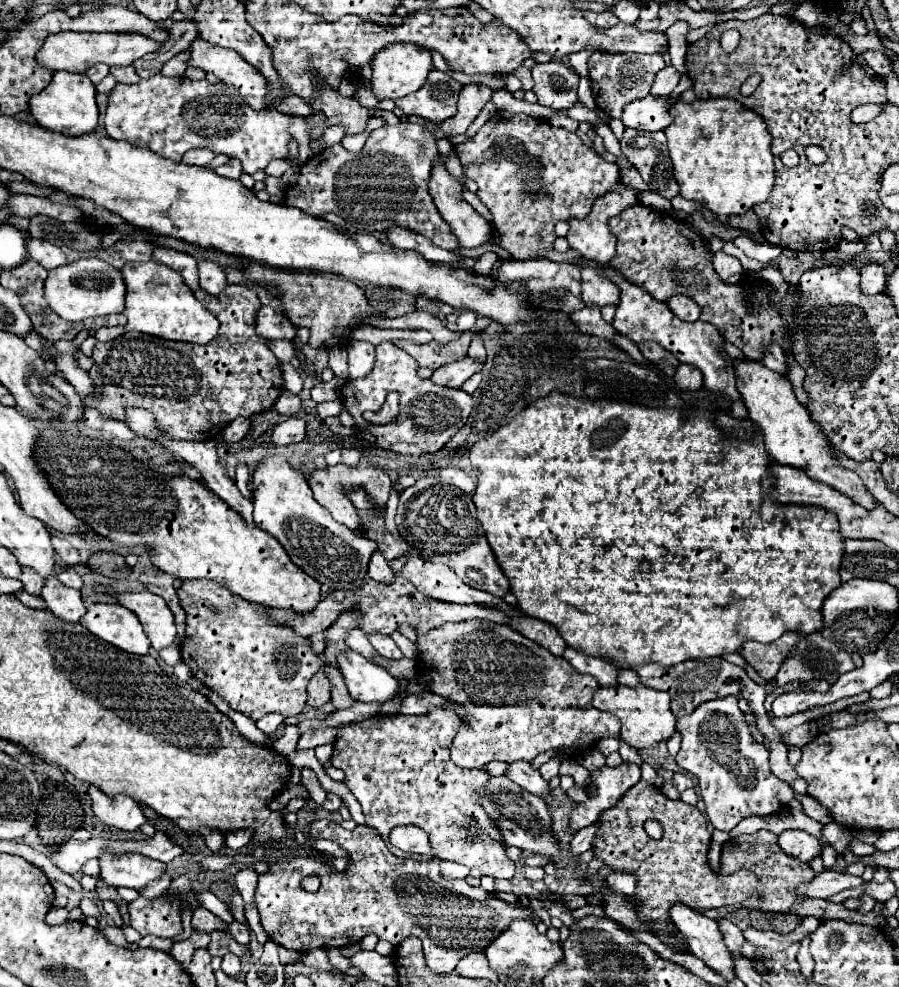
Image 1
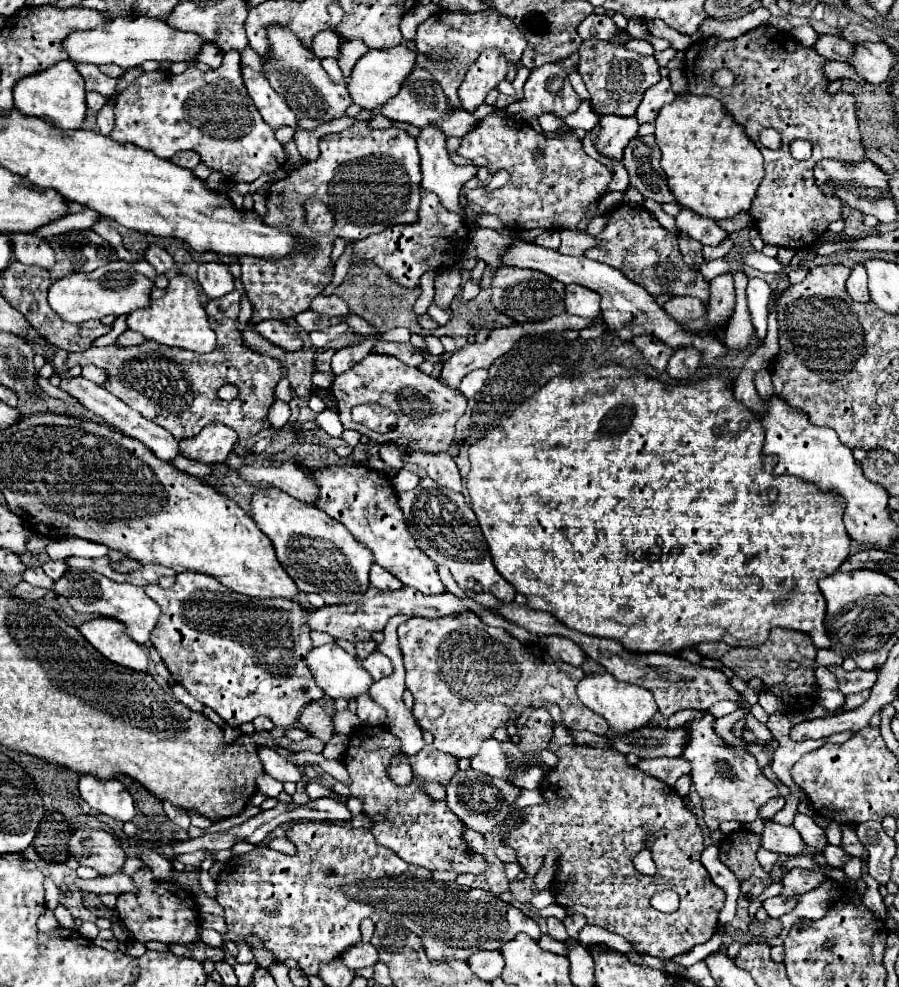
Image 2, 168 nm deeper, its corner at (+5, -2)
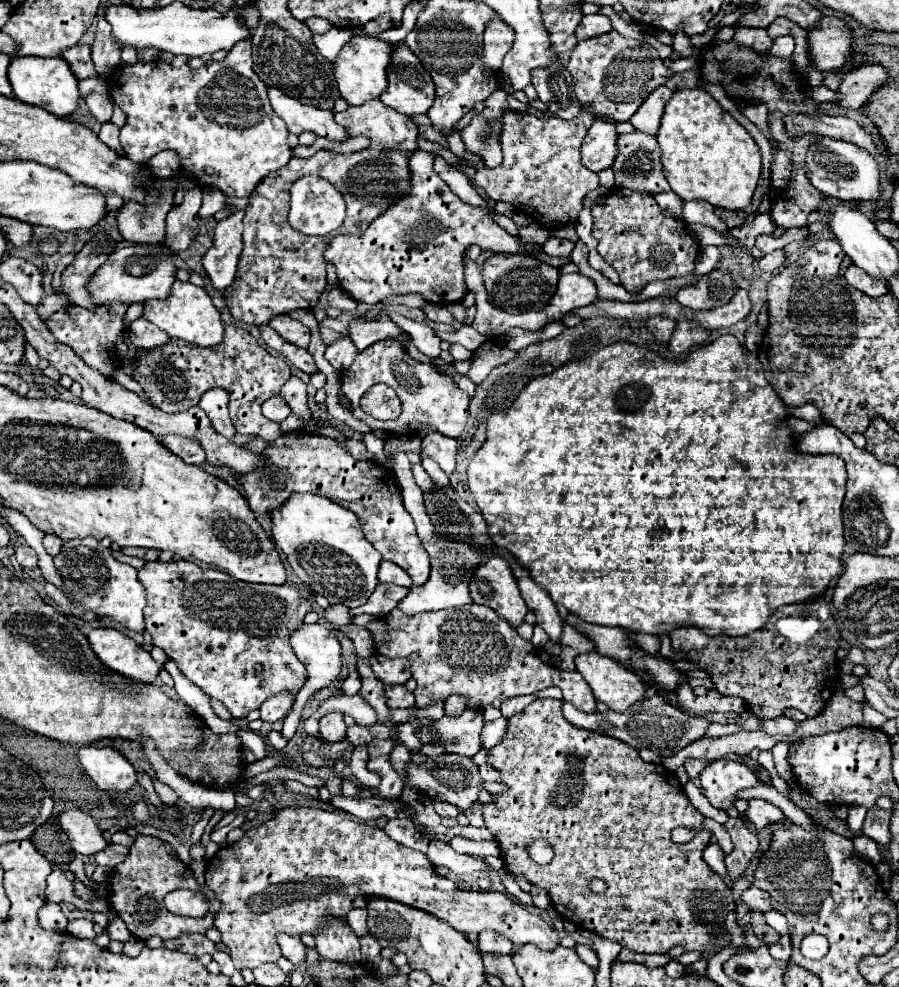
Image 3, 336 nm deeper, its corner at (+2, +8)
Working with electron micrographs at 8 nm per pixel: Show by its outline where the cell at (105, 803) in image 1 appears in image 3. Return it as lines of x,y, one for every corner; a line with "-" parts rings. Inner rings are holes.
81,746
77,756
91,780
105,792
117,790
119,794
125,794
137,780
135,768
113,748

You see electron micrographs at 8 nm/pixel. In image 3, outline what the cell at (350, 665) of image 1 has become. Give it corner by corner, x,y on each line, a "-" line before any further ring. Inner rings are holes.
317,622
317,624
301,624
291,634
291,648
293,648
295,656
303,662
303,666
307,670
307,684
297,694
295,702
293,702
291,714
283,720
283,738
287,742
297,732
297,728
299,728
299,716
301,716
306,702
313,696
313,692
319,690
319,688
323,688
323,686
335,684
339,680
339,674
341,674
341,644
335,638
335,632
331,628
327,628
325,624
321,624
321,622

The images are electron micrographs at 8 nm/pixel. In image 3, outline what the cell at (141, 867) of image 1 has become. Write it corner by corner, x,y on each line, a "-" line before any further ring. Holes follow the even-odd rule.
65,810
59,814
59,826
69,836
69,842
77,854
93,856
107,848
103,832
97,828
97,822
81,810

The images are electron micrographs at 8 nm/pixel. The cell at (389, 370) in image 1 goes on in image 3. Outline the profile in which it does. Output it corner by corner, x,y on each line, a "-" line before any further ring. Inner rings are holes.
381,340
379,344
371,344
363,352
357,354
353,364
341,374
341,390
349,398
353,406
353,414
361,420
365,420
373,430
385,430
391,434
401,434
401,436
413,436
417,434
423,426
433,424
437,430
445,436
459,438
465,424
467,424
467,414
469,414
469,396
459,390
459,386
453,382
451,376
435,370
435,366
417,362
413,360
407,350
397,342
397,340
-
373,384
387,384
393,386
401,404
403,412
395,420
377,420
373,416
367,415
360,408
360,399
373,386

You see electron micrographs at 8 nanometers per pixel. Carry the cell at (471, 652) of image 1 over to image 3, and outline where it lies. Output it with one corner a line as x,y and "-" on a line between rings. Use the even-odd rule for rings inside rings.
469,604
457,608
455,620
449,620
449,610
409,616
393,608
389,614
371,620
367,630
373,634
377,654
385,658
409,656
411,674
417,682
417,708
425,708
451,694
467,696
471,708
485,708
485,704
499,708
511,696
535,694
543,688
557,686
563,690
563,698
579,710
597,710
593,692
577,670
563,672
545,664
537,648
523,640
511,624
487,606

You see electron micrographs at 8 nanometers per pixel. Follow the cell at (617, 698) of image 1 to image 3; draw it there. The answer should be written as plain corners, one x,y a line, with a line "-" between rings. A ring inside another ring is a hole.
595,650
577,654
575,666
591,686
593,696
611,710
623,712
645,696
645,684
637,674

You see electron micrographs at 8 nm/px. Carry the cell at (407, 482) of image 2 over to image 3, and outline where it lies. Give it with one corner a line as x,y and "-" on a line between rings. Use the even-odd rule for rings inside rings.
413,464
413,474
415,474
415,480
417,480
417,486
419,486
423,492
433,492
433,490
437,490
437,488
435,488
435,482
429,478
429,474
423,470
421,464

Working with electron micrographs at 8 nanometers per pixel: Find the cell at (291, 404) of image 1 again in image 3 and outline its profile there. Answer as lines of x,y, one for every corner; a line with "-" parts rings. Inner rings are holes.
273,396
263,404
263,416
277,424
283,422
289,414
291,414
291,408
287,406
287,402
281,396

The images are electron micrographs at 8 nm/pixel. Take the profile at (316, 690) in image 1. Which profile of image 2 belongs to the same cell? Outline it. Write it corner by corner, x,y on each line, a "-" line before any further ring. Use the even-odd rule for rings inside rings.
308,702
300,714
300,724
308,730
308,734
320,738
322,742
328,742
334,736
332,718
326,714
324,706
320,702

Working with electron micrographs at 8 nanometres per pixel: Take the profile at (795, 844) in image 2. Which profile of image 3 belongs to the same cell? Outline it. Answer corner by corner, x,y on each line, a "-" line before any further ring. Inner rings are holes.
749,798
747,800
747,810
745,810
745,818
755,826
755,828
765,828
769,824
781,824
785,822
783,812
773,806
767,800
759,800
759,798

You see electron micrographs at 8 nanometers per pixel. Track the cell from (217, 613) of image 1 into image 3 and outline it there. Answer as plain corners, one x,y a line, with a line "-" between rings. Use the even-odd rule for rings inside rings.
185,560
145,562
145,566
139,570
139,582
147,592
145,624
153,638
153,646
165,650
179,670
209,698
223,702
233,718
245,718
251,710
259,710
269,696
281,692
297,694
303,688
307,672
293,654
289,636
295,632
295,628
299,628
299,624
303,624
303,618
313,604
311,600
303,598
295,586
249,584
235,580
221,570
203,570

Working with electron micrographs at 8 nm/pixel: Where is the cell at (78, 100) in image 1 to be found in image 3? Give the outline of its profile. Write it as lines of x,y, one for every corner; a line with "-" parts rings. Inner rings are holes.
15,56
11,58
7,76
11,80
11,88
15,92
15,98
33,104
39,108
45,108
47,112
67,118
79,102
79,88
77,88
77,78
69,70
67,62
63,58
37,58
37,56

